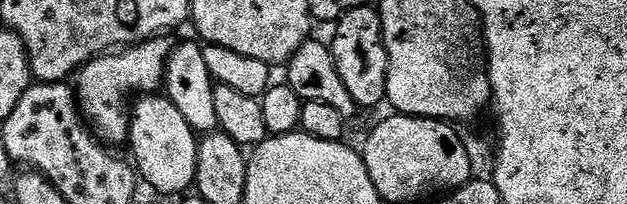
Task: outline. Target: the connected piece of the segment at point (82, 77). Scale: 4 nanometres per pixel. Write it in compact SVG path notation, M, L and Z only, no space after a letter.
M169 37L145 39L142 43L134 43L132 47L103 54L98 59L93 59L89 63L86 63L81 68L75 79L77 101L81 114L85 116L89 126L93 129L94 135L102 143L106 145L118 145L117 143L124 144L128 140L129 121L131 118L131 98L129 99L129 94L132 91L141 91L137 93L157 93L162 90L169 55L173 52L174 46L174 40L169 40Z

